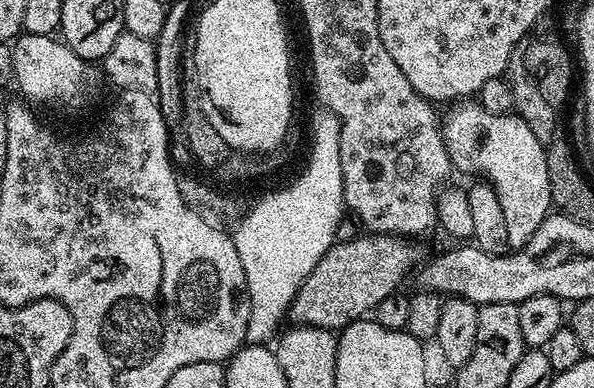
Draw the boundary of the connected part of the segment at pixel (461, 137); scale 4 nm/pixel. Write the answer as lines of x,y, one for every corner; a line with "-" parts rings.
461,101
449,116
444,116
443,130
445,142
449,144
449,154
454,168
466,171
469,175
477,175
482,180
488,181
496,190
499,203
503,205
503,213
507,217
507,241
510,248
516,249
527,245
535,234
535,229
543,225
543,221
551,213
553,207
553,194
551,181
547,173
547,157
545,156
546,144
531,133
531,129
518,119
516,114
508,113
496,115
489,112
477,101

